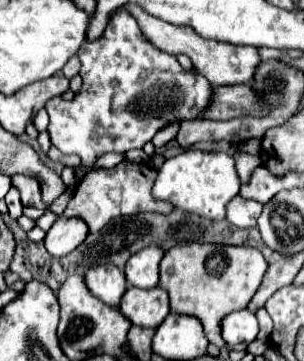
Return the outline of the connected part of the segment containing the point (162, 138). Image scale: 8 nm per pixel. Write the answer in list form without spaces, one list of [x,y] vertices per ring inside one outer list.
[[[177,122],[165,126],[163,130],[159,130],[159,132],[155,134],[155,138],[153,138],[155,148],[161,148],[161,146],[165,146],[167,142],[171,142],[171,140],[177,136],[177,130],[179,130],[179,124],[177,124]]]

